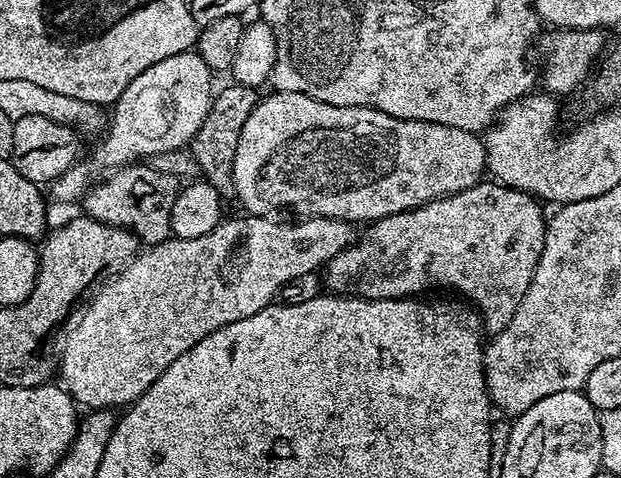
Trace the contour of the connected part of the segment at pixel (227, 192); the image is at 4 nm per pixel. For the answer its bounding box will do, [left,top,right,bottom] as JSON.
[188,85,259,200]

